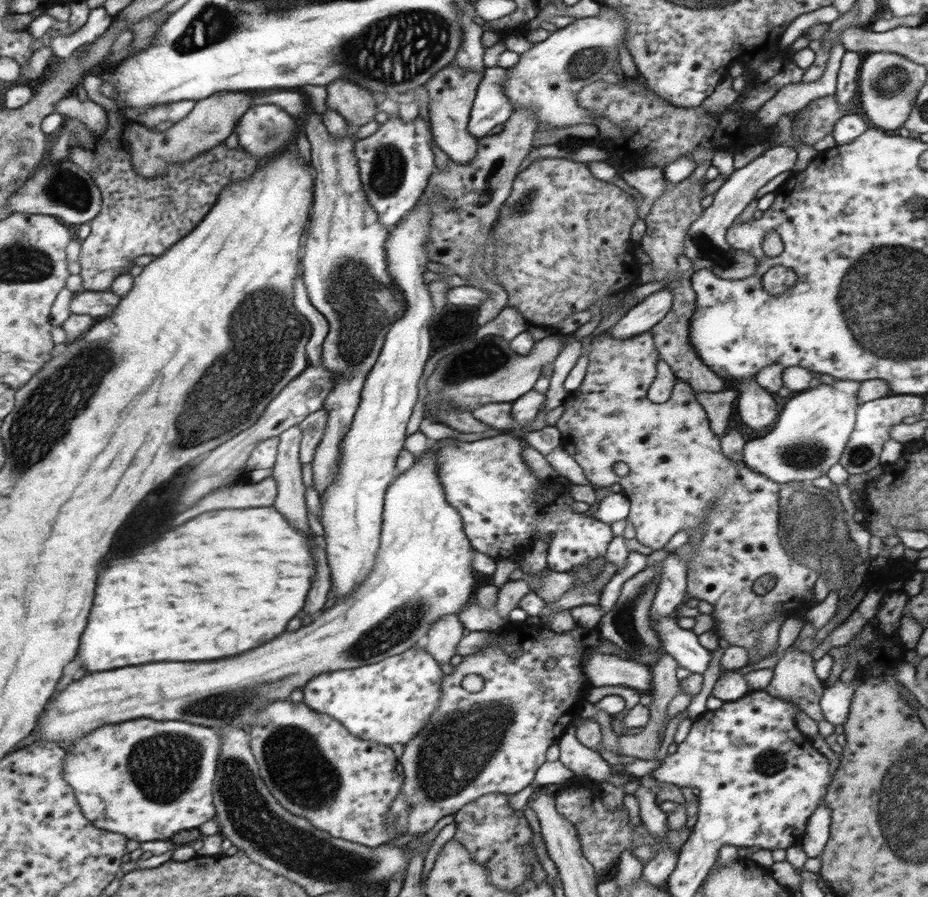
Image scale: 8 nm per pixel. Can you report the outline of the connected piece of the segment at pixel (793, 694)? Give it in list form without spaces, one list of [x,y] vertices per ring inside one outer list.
[[[784,650],[773,669],[774,675],[765,690],[774,697],[786,699],[800,706],[812,720],[824,720],[822,705],[824,684],[814,674],[811,653]]]

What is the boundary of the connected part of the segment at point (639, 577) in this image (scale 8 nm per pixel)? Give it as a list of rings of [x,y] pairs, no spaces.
[[[656,563],[626,580],[614,609],[605,613],[596,626],[602,637],[607,637],[615,646],[622,649],[622,653],[625,653],[627,658],[649,666],[652,666],[663,655],[661,640],[651,628],[650,621],[651,606],[659,590],[662,572],[663,564]]]

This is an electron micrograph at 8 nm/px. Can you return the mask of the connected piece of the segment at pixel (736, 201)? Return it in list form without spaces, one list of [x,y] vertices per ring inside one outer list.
[[[773,144],[746,166],[735,170],[724,181],[724,184],[715,192],[712,205],[704,209],[702,216],[695,220],[688,229],[684,239],[684,256],[692,261],[692,271],[702,270],[725,279],[743,279],[753,275],[757,268],[757,260],[747,251],[732,247],[727,241],[727,230],[735,222],[736,216],[742,214],[744,209],[754,198],[756,192],[766,186],[780,172],[792,171],[797,159],[796,144]]]

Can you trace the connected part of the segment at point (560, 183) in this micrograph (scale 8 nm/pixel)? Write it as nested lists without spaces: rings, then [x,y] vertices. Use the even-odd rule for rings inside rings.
[[[566,158],[536,159],[516,175],[494,228],[496,265],[493,272],[507,292],[507,306],[516,308],[531,327],[554,326],[574,312],[586,310],[597,300],[618,294],[639,279],[640,266],[635,265],[637,257],[633,251],[636,246],[630,242],[636,204],[632,196],[620,190],[620,185],[600,180],[590,173],[585,163]]]

